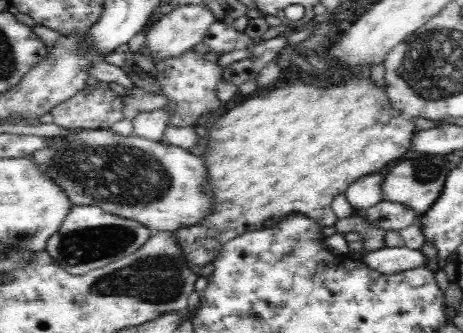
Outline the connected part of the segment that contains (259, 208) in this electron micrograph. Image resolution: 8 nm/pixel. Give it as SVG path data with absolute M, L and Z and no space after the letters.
M349 76L349 80L339 84L295 82L243 101L243 104L228 111L223 110L208 132L207 147L202 157L215 193L213 214L201 225L175 231L189 267L199 270L214 262L218 250L237 235L275 228L285 218L294 215L313 219L322 228L333 227L337 216L331 205L337 195L344 194L346 188L361 176L380 172L385 164L413 156L415 126L399 111L392 106L388 94L361 76Z

